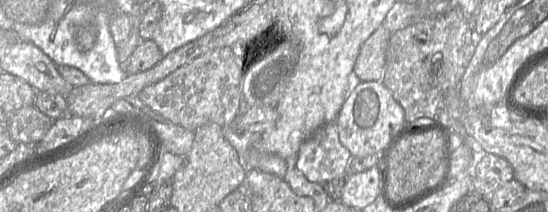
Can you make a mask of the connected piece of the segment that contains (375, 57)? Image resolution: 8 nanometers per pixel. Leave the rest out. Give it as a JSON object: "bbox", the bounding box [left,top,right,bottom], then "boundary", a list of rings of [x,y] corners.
{"bbox":[353,25,391,82],"boundary":[[[380,25],[362,44],[353,70],[359,80],[382,82],[391,34]]]}

